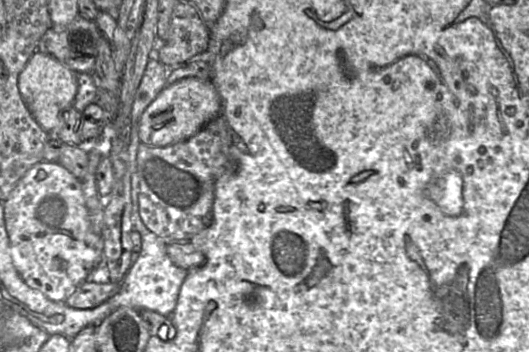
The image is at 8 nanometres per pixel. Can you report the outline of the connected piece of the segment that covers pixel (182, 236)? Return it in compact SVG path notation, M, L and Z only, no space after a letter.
M223 115L208 121L193 136L166 146L140 144L137 154L139 175L139 214L144 225L166 244L189 242L212 223L212 208L216 180L236 169L236 162L230 154L232 132Z

